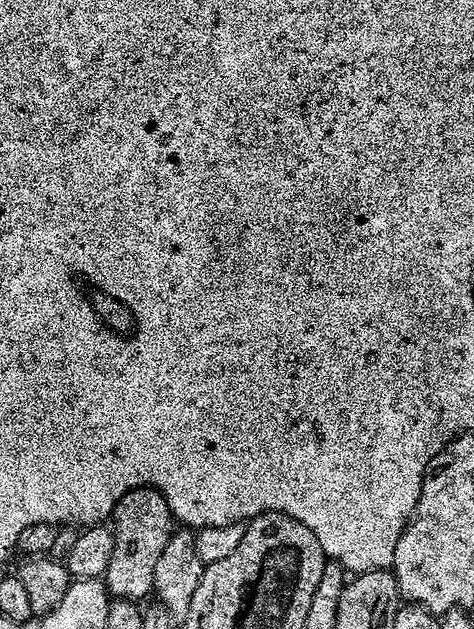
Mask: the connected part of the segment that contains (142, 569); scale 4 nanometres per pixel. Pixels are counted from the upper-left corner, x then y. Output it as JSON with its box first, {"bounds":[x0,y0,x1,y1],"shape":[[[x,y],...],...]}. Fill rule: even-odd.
{"bounds":[103,486,175,600],"shape":[[[140,486],[127,492],[117,503],[111,515],[111,529],[115,552],[103,579],[110,595],[117,600],[142,600],[153,590],[155,564],[167,548],[175,529],[175,512],[169,501],[153,486]]]}

